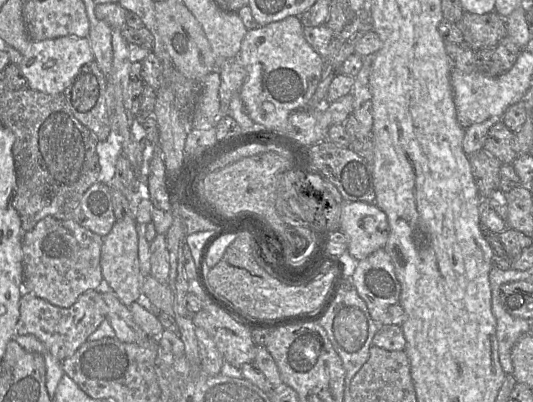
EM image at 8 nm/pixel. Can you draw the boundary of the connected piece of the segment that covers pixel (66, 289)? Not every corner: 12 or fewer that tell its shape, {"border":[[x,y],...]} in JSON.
{"border":[[73,219],[23,234],[23,293],[100,290],[103,238]]}

